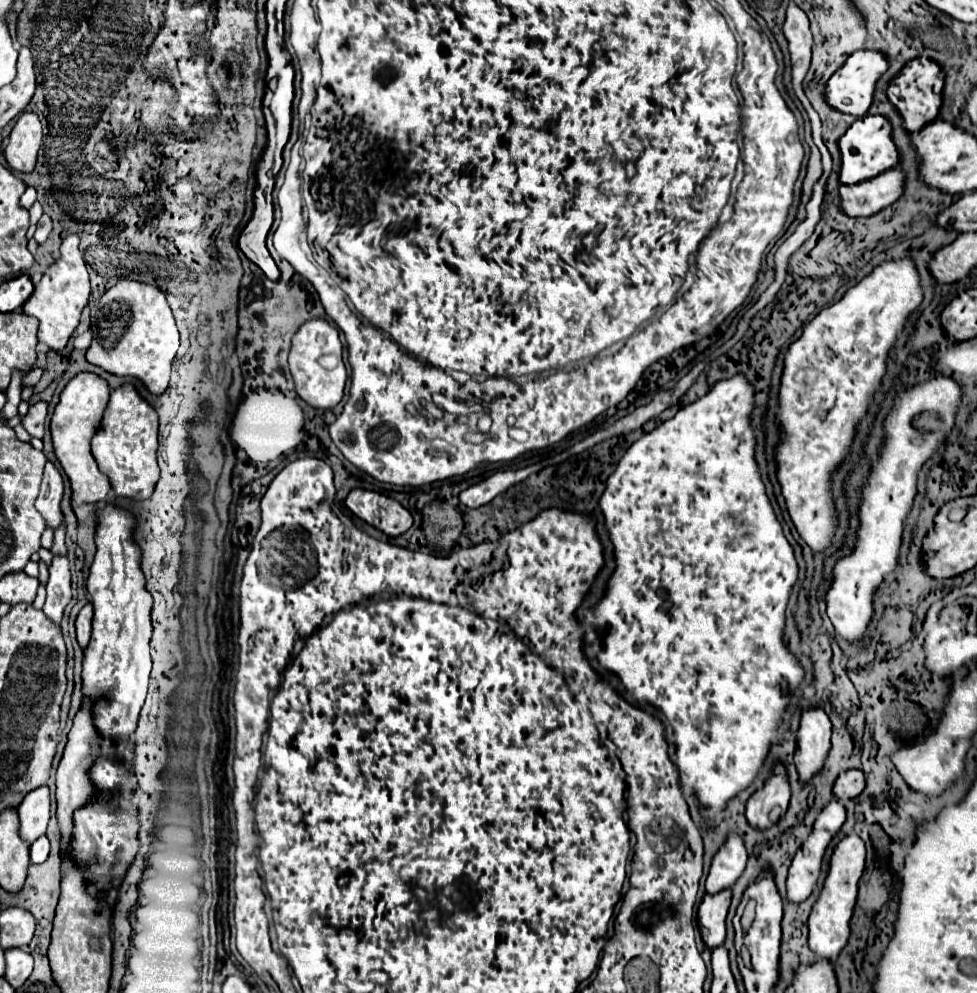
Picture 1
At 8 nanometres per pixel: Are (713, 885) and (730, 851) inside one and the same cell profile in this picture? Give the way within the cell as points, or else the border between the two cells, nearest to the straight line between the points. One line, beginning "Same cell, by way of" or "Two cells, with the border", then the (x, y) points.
Same cell, by way of (735, 872)

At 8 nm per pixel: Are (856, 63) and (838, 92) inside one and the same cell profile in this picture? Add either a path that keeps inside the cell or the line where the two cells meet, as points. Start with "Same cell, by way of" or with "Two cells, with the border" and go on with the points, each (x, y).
Same cell, by way of (851, 71)

